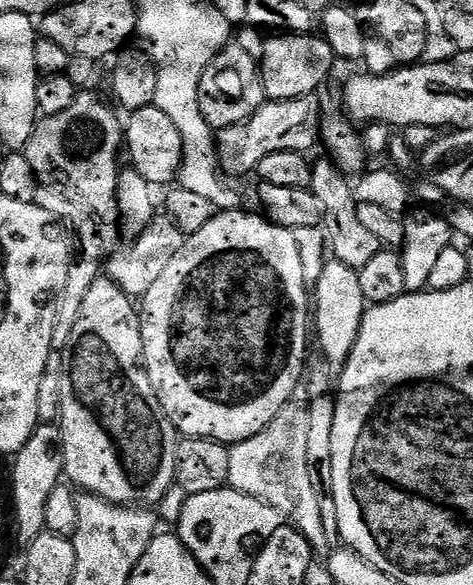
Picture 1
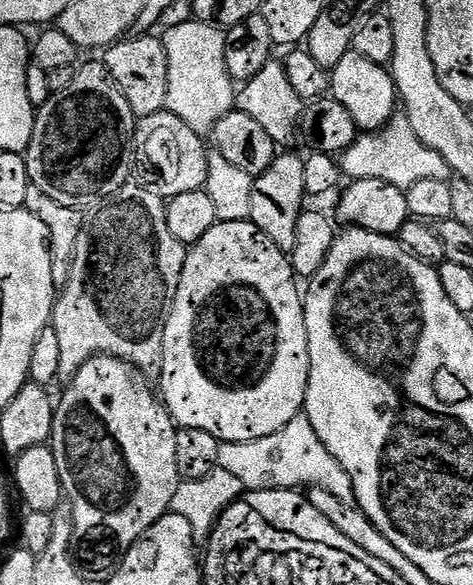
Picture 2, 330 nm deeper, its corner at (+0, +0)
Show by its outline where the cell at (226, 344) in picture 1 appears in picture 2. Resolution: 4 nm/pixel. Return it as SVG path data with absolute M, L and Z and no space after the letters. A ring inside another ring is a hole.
M221 220L215 224L210 230L206 230L206 234L202 234L202 238L198 243L191 245L187 249L184 258L184 269L182 270L182 278L178 286L178 294L174 298L174 306L172 313L168 315L166 322L166 330L164 331L164 349L162 350L162 358L158 365L158 373L160 372L160 384L158 380L158 392L162 397L162 403L172 415L180 428L189 428L190 430L206 430L206 434L214 434L214 438L221 442L250 442L258 438L266 438L266 434L274 434L278 430L282 430L282 426L286 426L296 416L301 415L304 407L304 399L306 398L306 390L308 389L308 375L310 374L310 354L308 353L308 339L306 338L306 318L304 317L304 297L302 288L298 285L298 277L292 270L292 261L278 246L274 246L274 242L270 242L270 238L266 238L266 234L258 226L254 226L252 221L239 220L238 222L226 222Z

